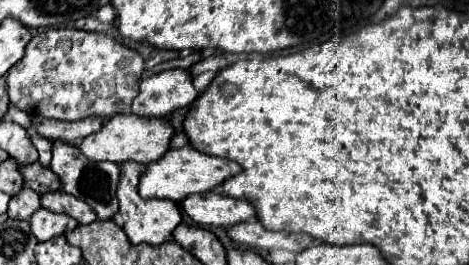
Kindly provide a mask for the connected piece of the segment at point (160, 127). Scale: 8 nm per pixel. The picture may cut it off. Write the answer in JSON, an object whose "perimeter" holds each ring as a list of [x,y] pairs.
{"perimeter":[[[133,113],[131,115],[115,115],[103,125],[101,131],[85,137],[79,145],[79,149],[83,155],[87,155],[89,159],[95,159],[95,161],[115,161],[115,163],[137,161],[137,163],[147,165],[151,161],[161,159],[161,155],[167,153],[173,131],[175,129],[169,123],[169,117],[151,119],[151,117],[133,115]]]}

